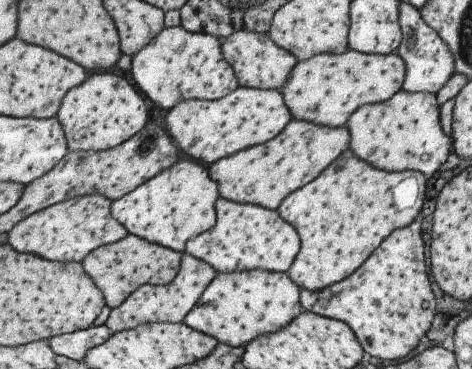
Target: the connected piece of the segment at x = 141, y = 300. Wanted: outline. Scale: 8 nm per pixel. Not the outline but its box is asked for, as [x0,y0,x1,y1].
[105,253,218,333]

